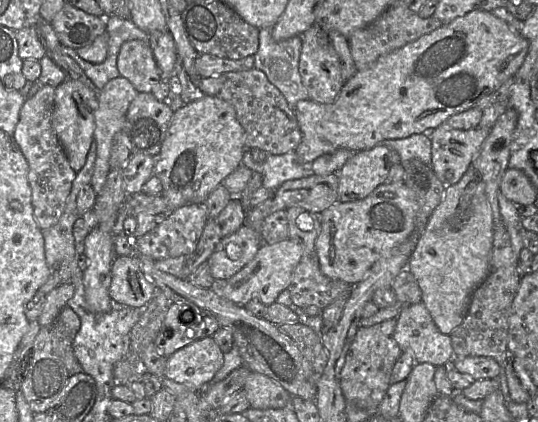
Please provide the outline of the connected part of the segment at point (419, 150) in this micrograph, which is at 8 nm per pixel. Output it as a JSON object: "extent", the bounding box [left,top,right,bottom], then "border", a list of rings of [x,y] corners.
{"extent":[380,128,434,166],"border":[[[428,128],[423,133],[413,134],[401,139],[385,140],[380,144],[396,151],[401,162],[418,159],[428,166],[432,166],[432,142],[430,134],[434,128]]]}

